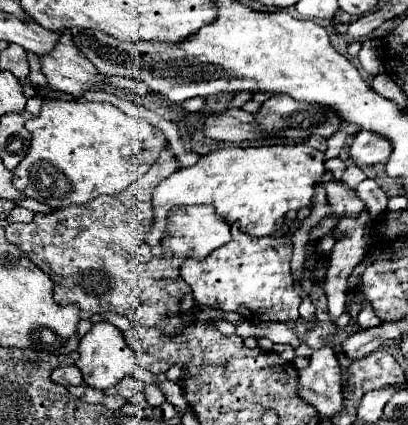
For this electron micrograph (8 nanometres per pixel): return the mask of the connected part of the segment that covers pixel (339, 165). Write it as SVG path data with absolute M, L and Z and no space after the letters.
M340 157L326 160L324 165L327 170L332 172L335 180L341 180L346 164Z

